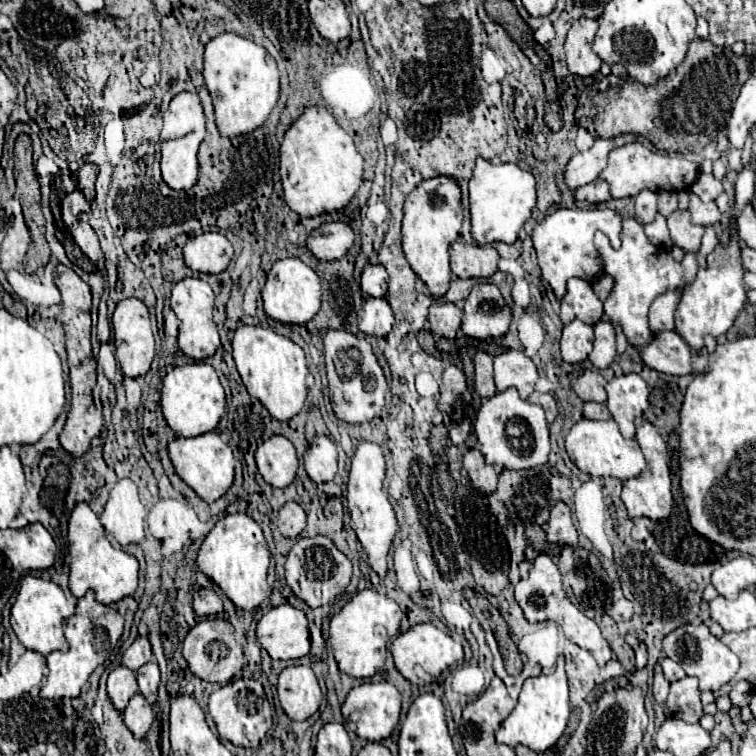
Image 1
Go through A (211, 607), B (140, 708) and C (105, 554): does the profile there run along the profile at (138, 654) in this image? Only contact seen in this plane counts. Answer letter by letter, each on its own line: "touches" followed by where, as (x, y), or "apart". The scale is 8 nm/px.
A: apart
B: apart
C: apart

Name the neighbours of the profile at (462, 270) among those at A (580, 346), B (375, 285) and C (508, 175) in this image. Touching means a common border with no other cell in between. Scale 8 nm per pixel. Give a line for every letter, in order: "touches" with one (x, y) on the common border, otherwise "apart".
A: apart
B: apart
C: touches (483, 244)

